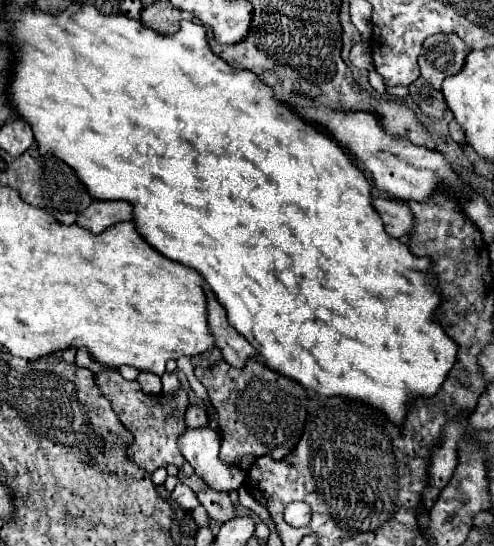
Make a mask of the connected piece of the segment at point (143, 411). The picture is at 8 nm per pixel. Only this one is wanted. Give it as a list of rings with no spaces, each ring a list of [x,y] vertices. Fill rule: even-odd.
[[[116,371],[98,373],[96,383],[98,383],[102,395],[112,403],[112,409],[116,411],[122,425],[134,435],[134,443],[128,447],[128,457],[134,459],[140,469],[144,469],[148,473],[154,473],[154,469],[166,467],[170,463],[176,465],[176,467],[182,467],[184,457],[178,451],[176,437],[184,431],[184,423],[180,419],[180,415],[188,407],[188,395],[184,391],[176,393],[170,401],[166,401],[164,395],[142,393],[142,389],[136,381],[126,381]],[[174,411],[176,411],[178,419],[174,419]]]

